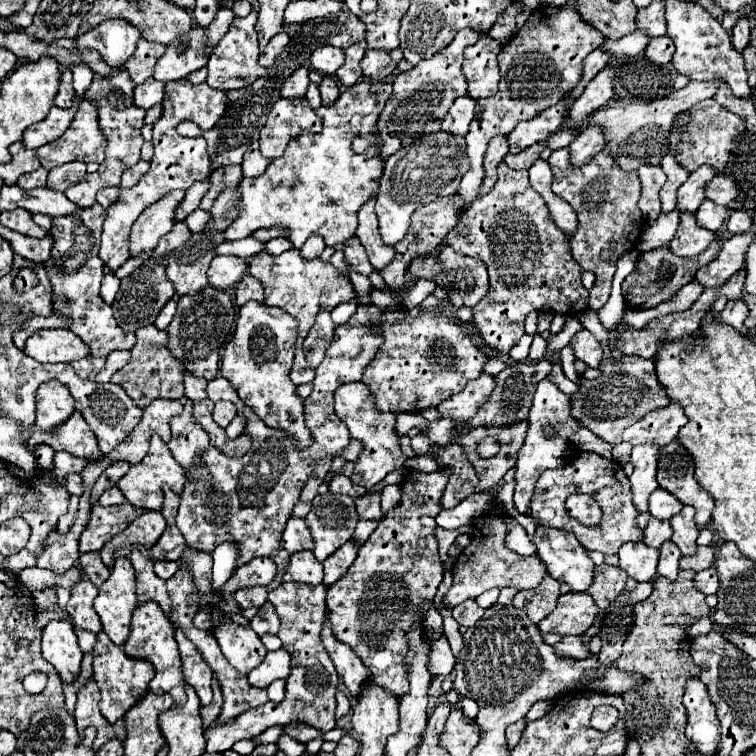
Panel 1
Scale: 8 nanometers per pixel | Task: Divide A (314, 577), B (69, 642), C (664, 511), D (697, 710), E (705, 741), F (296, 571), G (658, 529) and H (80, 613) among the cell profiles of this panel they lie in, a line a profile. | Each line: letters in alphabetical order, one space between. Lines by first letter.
A F
B
C
D E
G
H

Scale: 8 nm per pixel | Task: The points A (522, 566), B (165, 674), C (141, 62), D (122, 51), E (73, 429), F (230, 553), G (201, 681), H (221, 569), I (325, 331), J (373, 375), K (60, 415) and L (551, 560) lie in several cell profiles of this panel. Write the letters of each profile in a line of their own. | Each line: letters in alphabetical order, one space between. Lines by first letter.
A
B
C
D
E
F H
G
I
J
K
L

